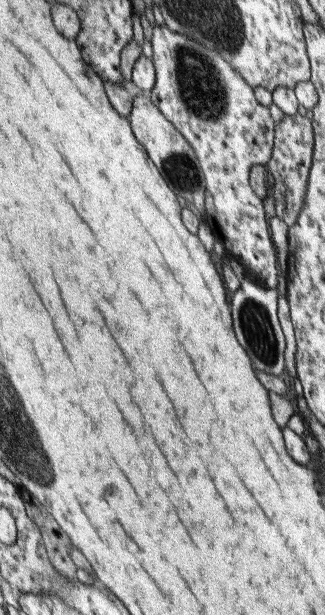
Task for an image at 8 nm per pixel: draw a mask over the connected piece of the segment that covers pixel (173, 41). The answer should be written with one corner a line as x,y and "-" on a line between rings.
155,24
151,48
155,72
155,84
149,92
151,102
195,152
203,176
205,218
213,222
225,252
239,262
247,278
265,290
275,290
277,252
269,238
261,198
249,186
251,166
265,166
271,158
275,122
269,108
257,102
253,88
219,54
203,48
193,38

